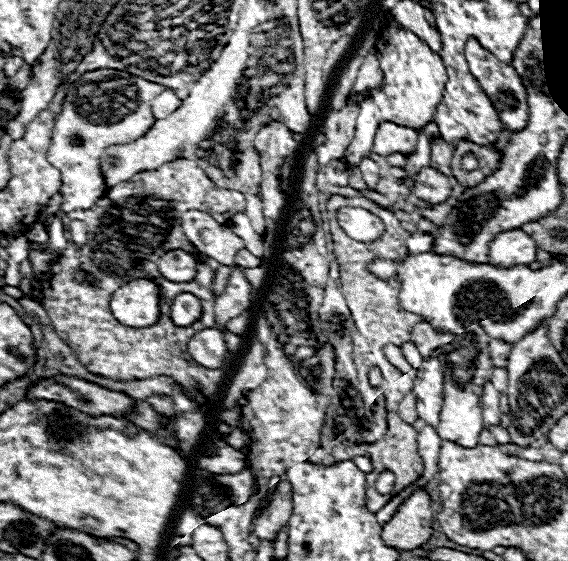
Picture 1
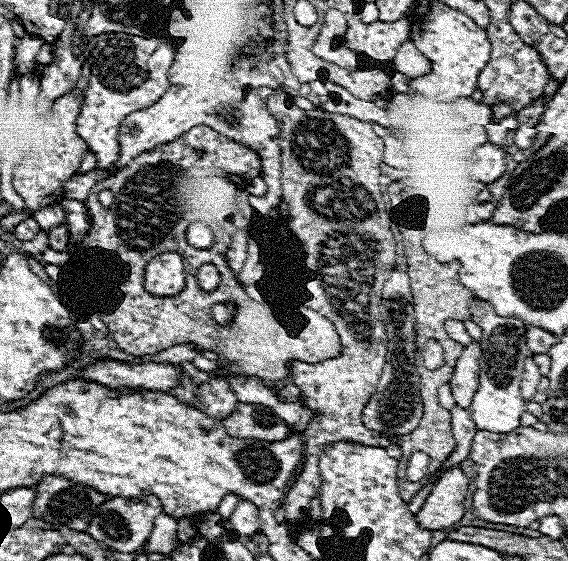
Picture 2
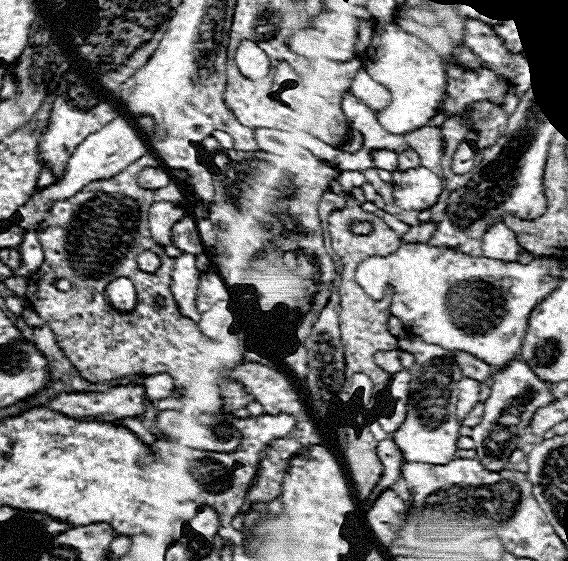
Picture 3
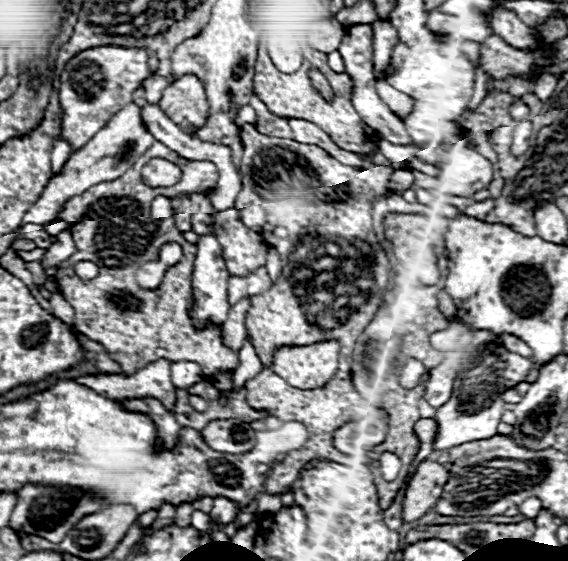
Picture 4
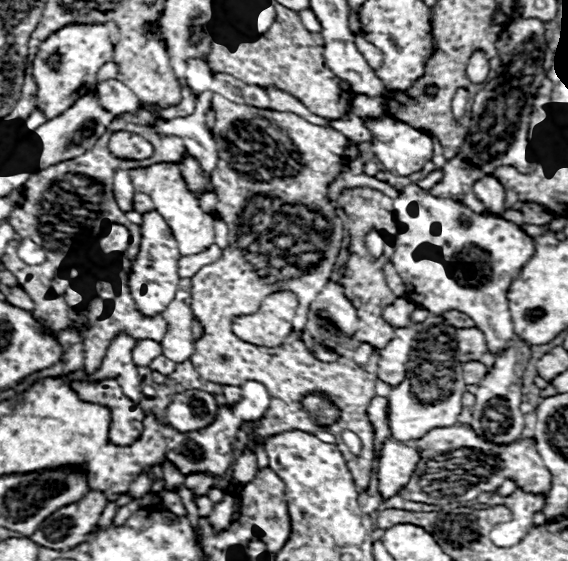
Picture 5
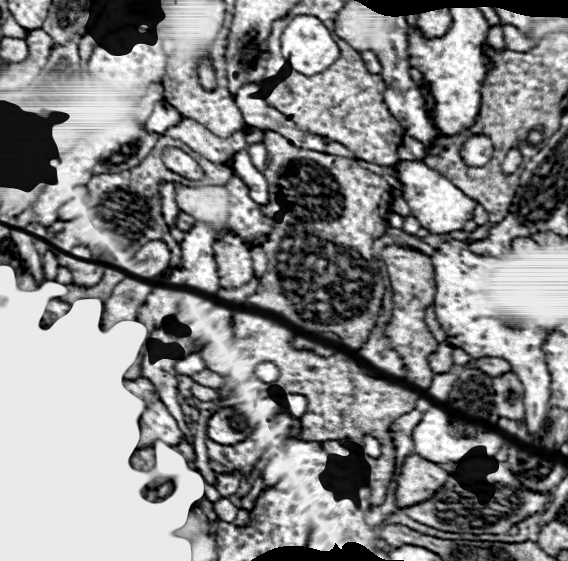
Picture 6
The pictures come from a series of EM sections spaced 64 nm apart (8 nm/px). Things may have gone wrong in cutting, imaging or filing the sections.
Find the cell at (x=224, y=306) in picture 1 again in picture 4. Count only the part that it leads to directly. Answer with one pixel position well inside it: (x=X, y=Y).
(x=260, y=282)

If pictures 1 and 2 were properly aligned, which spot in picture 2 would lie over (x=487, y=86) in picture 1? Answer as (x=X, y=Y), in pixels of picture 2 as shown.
(x=534, y=52)

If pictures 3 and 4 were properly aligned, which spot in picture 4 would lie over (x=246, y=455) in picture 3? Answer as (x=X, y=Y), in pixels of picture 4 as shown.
(x=260, y=459)

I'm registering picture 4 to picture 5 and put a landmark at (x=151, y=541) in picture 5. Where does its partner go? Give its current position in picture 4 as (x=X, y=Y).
(x=175, y=553)

